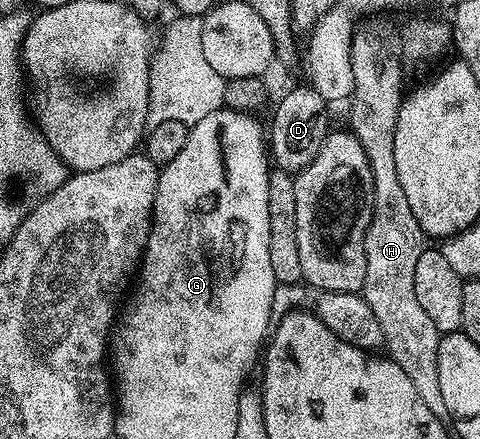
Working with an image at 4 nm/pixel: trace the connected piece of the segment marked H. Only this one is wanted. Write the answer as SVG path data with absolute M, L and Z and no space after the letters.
M365 26L354 33L349 55L355 86L347 106L347 126L367 156L373 181L373 215L365 233L367 276L363 296L383 328L388 357L411 379L415 392L419 392L419 400L427 404L436 418L445 420L449 413L439 389L437 367L441 335L415 296L415 264L427 249L427 235L419 228L419 220L415 220L411 204L407 204L407 196L403 196L403 184L399 184L399 175L395 173L395 124L403 97L403 51L396 33L385 34L381 26Z

